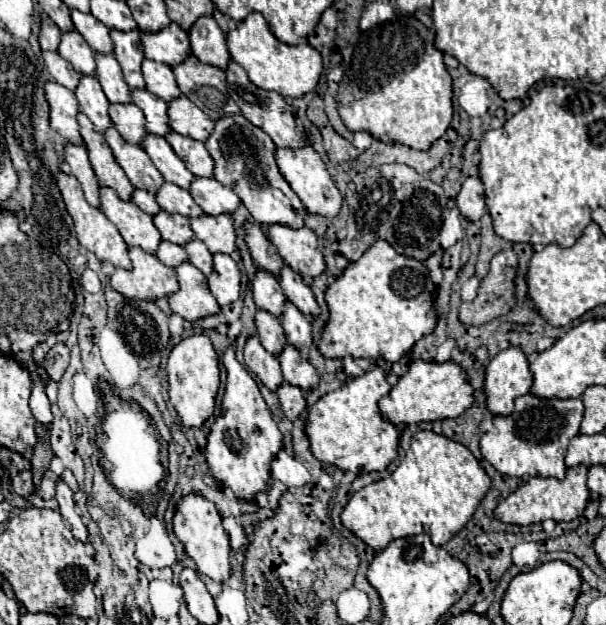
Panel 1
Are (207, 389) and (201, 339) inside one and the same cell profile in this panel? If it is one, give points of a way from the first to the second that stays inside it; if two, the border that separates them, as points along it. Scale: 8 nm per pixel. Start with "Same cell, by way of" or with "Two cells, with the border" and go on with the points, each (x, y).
Same cell, by way of (193, 365)

